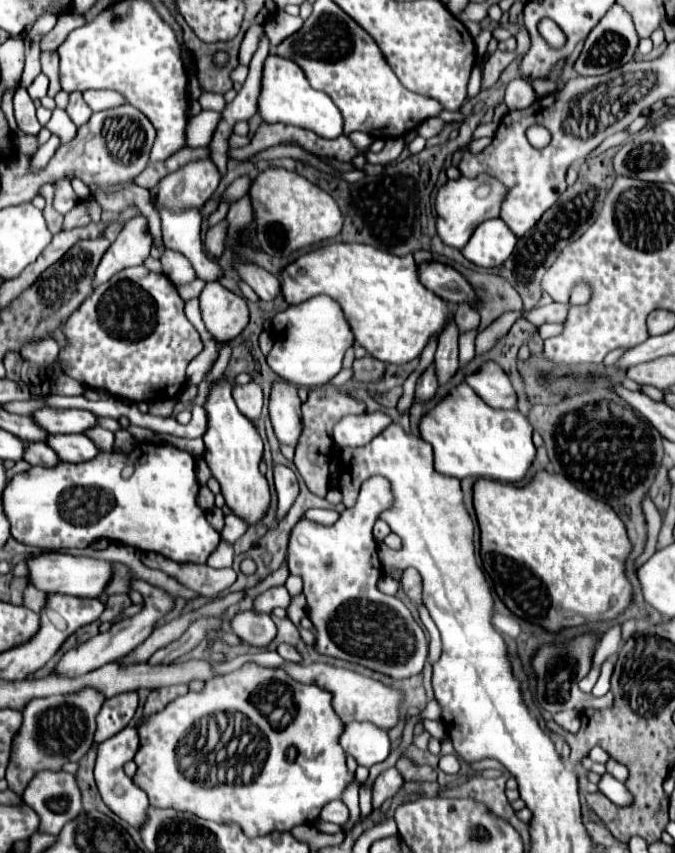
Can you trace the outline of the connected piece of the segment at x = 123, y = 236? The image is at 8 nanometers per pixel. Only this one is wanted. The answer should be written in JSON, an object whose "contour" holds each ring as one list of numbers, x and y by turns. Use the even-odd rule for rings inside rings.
{"contour":[[139,215,131,219,129,223,125,223,119,237,113,241,113,245,103,255,95,271,93,287,109,281,115,273,119,273,125,267,143,265,143,261,149,255,149,249,151,249,151,235,149,235,143,215]]}

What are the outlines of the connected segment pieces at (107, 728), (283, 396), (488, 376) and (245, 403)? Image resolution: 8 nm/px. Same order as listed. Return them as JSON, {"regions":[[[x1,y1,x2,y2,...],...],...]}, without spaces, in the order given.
{"regions":[[[121,693,111,699,105,699,99,715,97,715,97,731,95,731,95,743,113,737,123,727,129,725,129,721,135,715,137,709,137,693]],[[275,383,269,397,269,417,281,445,297,447,303,431,299,409,297,387,291,383]],[[489,361,479,373,465,379,467,385,493,409,517,409,517,393,505,371]],[[251,381,247,385,237,385,233,389,233,399,235,399,239,411,247,419,255,421,255,419,261,417,261,411,263,411,263,391,261,391,261,387,255,381]]]}

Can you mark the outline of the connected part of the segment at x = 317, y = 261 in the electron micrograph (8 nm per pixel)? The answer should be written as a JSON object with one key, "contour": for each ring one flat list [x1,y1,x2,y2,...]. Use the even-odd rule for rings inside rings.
{"contour":[[331,243,321,249,315,249,307,255,301,255,295,263,287,265,281,273,281,293,289,305,303,303,311,299,313,295,329,295,335,299,347,317,347,323,351,325,351,331,355,335,355,341,367,349,367,353,383,363,391,365,405,365,417,357,421,357,423,349,429,343,429,337,439,335,441,329,445,329,453,319,453,309,447,301,439,299,435,293,431,293,417,277,417,265,413,255,397,257,391,253,383,253,381,249,375,249,371,245,359,245,359,243]]}

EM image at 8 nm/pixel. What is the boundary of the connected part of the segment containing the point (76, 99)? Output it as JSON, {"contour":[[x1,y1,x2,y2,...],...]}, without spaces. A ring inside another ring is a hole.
{"contour":[[71,93,71,95,69,95,67,113,69,113,71,121,79,127,79,125,83,125,83,123,89,121,89,117,91,117,93,111,87,107,87,103,85,103,83,97,81,97,81,93]]}

